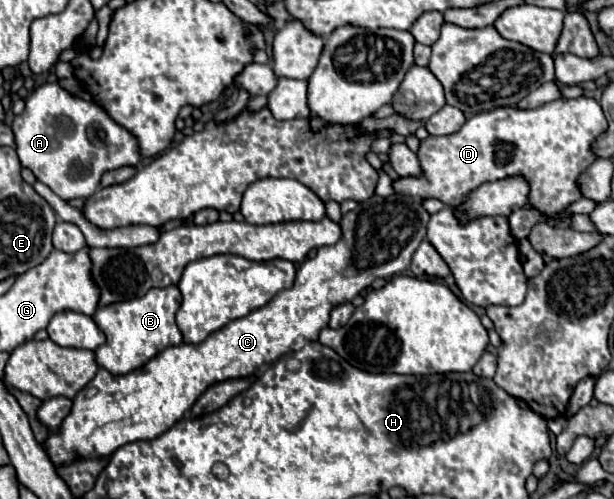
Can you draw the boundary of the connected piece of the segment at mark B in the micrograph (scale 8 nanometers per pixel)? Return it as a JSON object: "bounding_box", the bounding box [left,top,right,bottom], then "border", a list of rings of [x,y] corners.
{"bounding_box":[93,285,183,375],"border":[[[169,285],[163,289],[151,289],[147,295],[139,299],[99,307],[93,319],[105,333],[107,341],[95,351],[97,363],[115,375],[125,375],[145,365],[145,361],[151,361],[165,347],[179,345],[183,341],[183,335],[175,323],[175,313],[179,305],[181,291],[177,285]]]}

